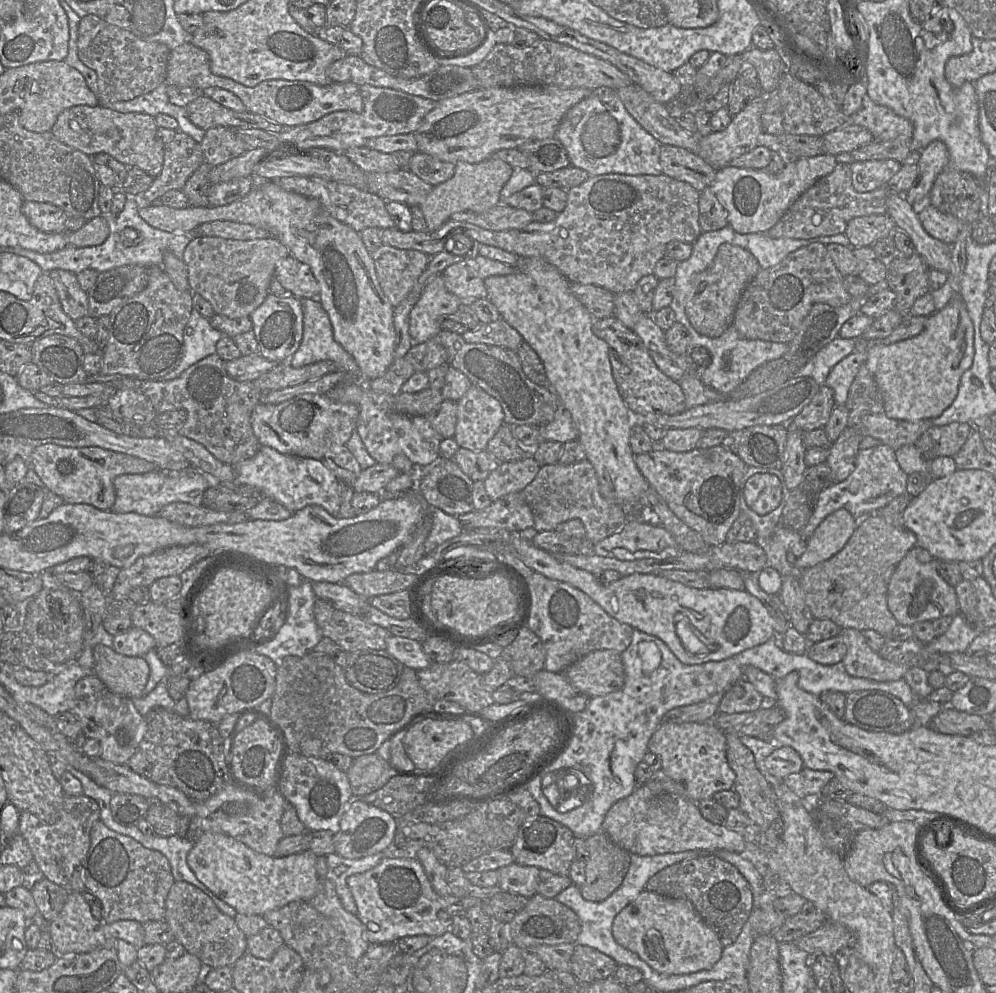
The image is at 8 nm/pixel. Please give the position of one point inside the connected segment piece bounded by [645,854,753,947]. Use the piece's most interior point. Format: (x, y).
(721, 895)

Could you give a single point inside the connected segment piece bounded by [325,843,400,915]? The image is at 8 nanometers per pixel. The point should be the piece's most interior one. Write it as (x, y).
(339, 868)

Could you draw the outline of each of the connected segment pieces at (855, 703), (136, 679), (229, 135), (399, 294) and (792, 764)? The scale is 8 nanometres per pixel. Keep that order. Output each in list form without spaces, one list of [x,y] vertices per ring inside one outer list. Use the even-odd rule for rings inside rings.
[[[862,690],[846,694],[844,720],[866,731],[902,734],[914,727],[916,716],[890,693]]]
[[[96,644],[93,657],[95,675],[111,692],[130,699],[142,697],[150,673],[143,656],[125,656]]]
[[[217,126],[206,130],[200,142],[205,163],[212,167],[223,164],[247,151],[234,127]]]
[[[381,245],[371,253],[376,274],[391,305],[398,306],[413,289],[430,256],[414,249],[399,249]]]
[[[778,746],[760,765],[766,775],[779,780],[804,768],[799,753],[790,746]]]

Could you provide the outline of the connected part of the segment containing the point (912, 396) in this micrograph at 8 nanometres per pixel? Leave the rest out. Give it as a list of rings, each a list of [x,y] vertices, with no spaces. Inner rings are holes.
[[[963,223],[952,244],[953,289],[956,296],[940,311],[928,317],[925,329],[915,337],[889,345],[875,345],[868,351],[866,365],[874,376],[886,415],[909,422],[939,417],[956,399],[962,374],[974,359],[974,326],[966,305],[958,295],[967,264],[966,240],[973,224]]]

